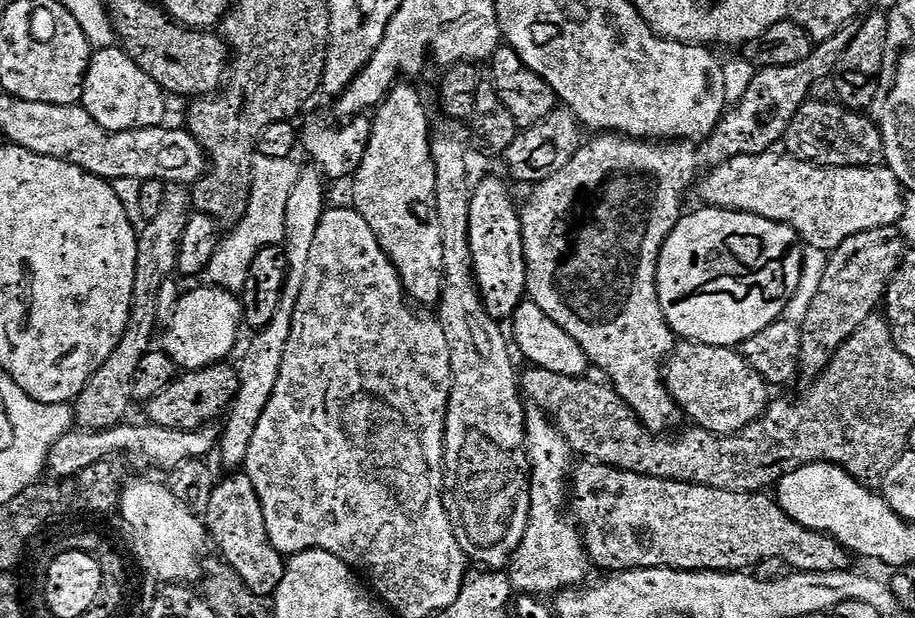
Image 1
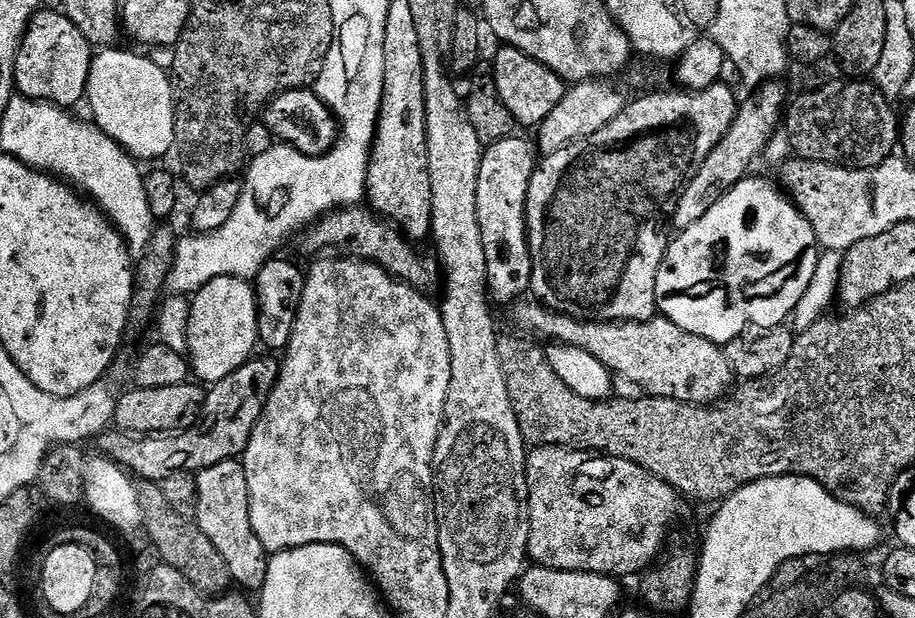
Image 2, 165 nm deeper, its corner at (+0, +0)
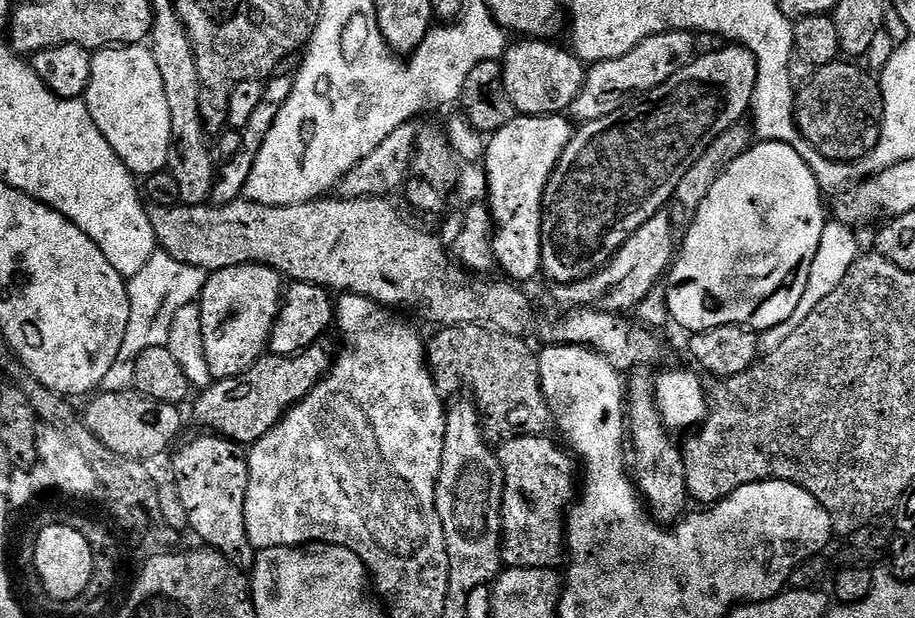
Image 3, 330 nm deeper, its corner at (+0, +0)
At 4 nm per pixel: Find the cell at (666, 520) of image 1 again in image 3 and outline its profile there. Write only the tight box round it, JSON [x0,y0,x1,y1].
[498,435,578,569]

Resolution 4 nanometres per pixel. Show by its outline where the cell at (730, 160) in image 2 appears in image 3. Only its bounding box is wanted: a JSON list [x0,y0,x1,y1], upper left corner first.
[555,211,678,314]

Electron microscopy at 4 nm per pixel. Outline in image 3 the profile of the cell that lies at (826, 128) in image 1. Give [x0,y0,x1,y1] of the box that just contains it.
[794,62,883,164]

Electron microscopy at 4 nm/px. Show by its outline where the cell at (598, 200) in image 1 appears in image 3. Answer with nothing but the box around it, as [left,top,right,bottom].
[542,46,758,285]

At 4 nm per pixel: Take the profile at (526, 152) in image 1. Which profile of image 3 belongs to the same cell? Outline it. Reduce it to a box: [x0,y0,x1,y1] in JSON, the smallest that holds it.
[570,32,698,126]

